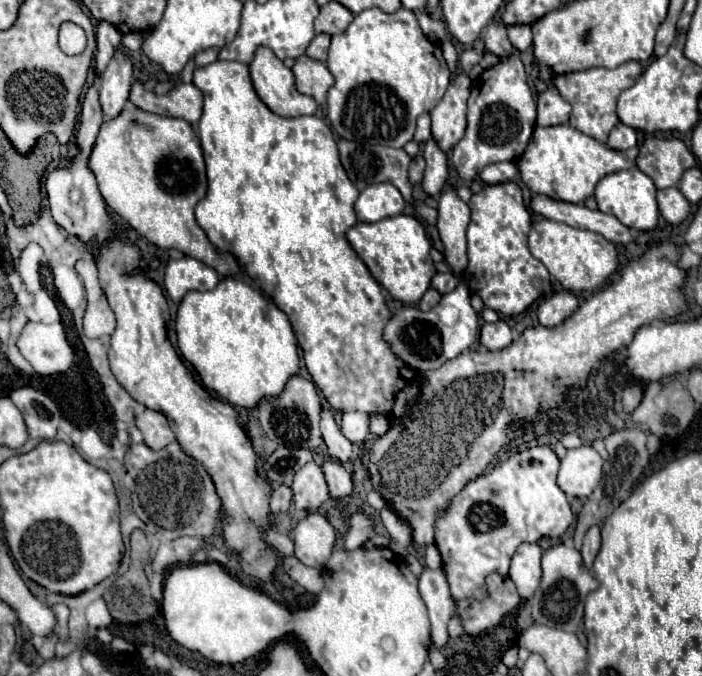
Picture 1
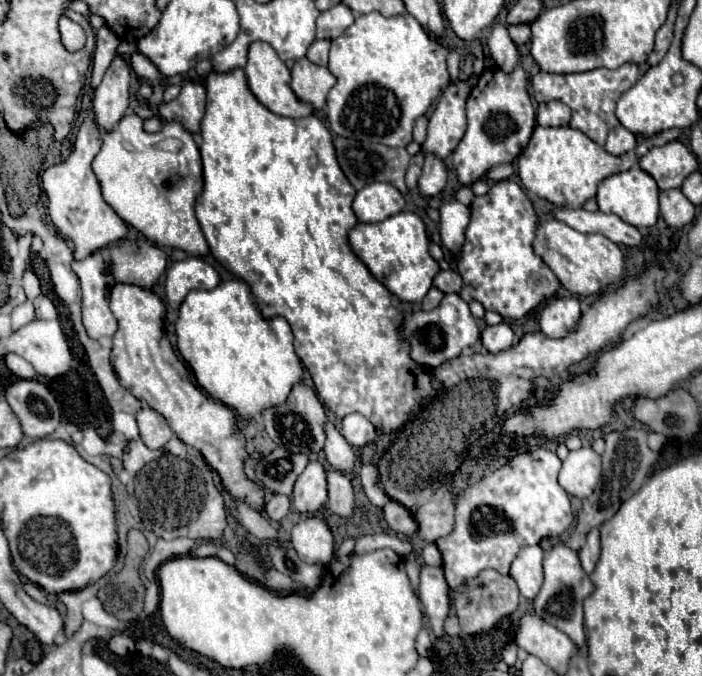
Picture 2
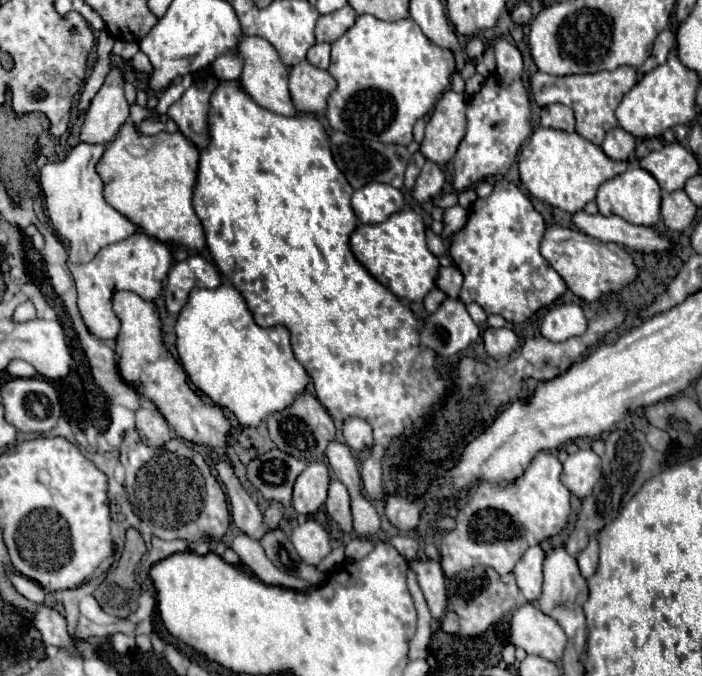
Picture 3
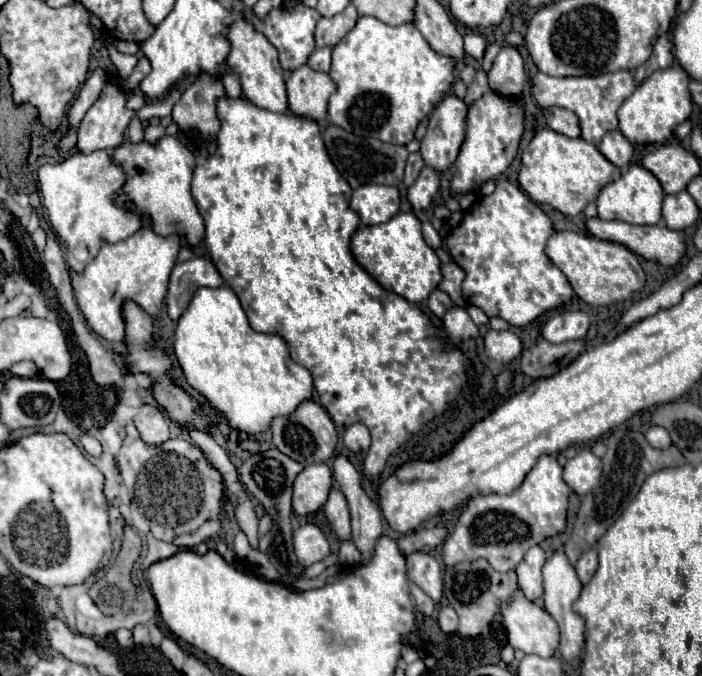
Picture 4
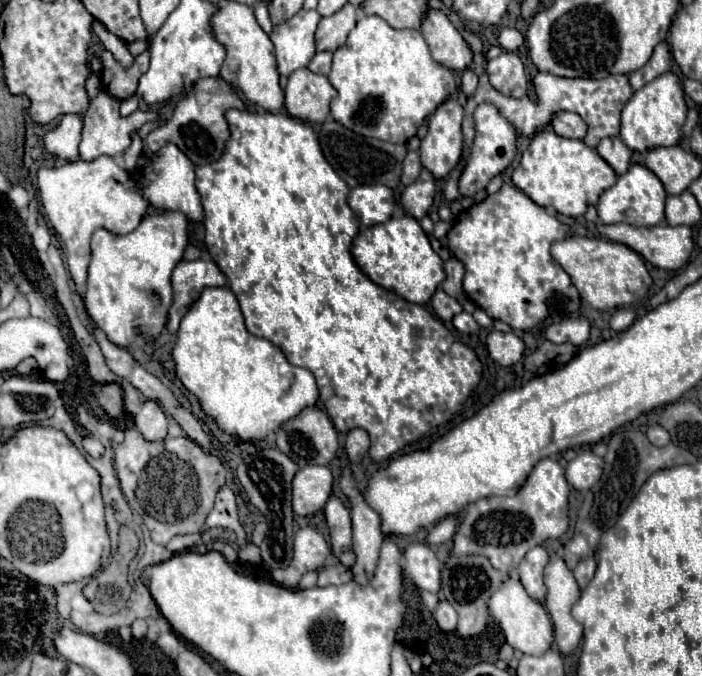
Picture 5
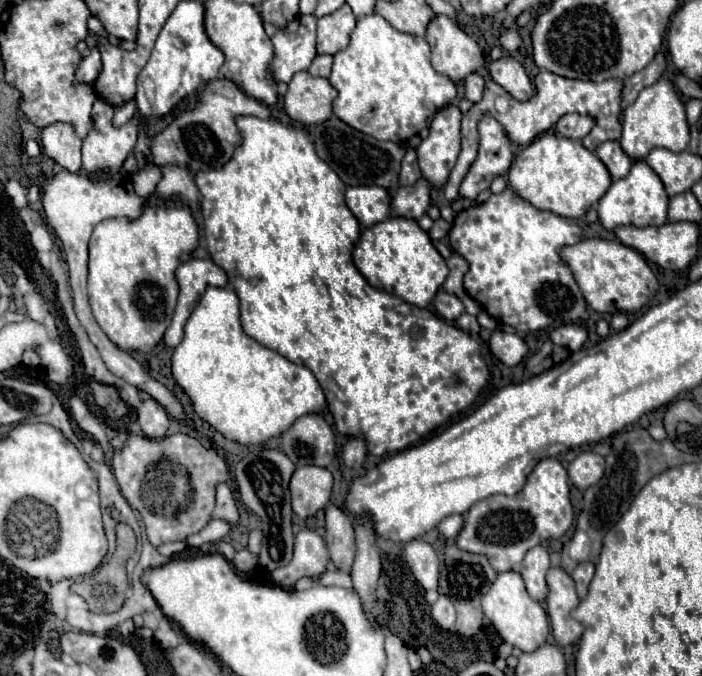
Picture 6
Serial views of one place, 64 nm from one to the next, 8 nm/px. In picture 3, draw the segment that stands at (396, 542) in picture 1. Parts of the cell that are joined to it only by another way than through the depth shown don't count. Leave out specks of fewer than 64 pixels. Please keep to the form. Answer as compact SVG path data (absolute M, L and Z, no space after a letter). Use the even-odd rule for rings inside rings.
M388 496L386 500L386 518L402 532L412 532L424 510L422 500L404 500L404 496Z

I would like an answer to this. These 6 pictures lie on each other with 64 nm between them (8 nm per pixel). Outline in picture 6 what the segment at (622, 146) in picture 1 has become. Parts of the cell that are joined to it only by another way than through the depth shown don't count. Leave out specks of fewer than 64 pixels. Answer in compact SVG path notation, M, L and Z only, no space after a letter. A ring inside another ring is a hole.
M608 140L604 144L600 144L596 148L596 156L606 164L606 168L610 170L612 178L624 178L632 166L632 160L628 158L628 154L622 150L618 140Z

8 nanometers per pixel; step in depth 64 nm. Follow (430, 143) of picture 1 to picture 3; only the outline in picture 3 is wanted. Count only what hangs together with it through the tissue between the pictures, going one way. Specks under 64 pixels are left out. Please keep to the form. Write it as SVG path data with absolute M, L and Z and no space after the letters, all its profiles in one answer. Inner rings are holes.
M426 160L426 164L422 166L422 172L416 180L416 186L414 186L414 198L418 202L426 202L426 200L434 198L442 190L444 182L446 182L446 178L444 178L444 172L440 170L440 166Z

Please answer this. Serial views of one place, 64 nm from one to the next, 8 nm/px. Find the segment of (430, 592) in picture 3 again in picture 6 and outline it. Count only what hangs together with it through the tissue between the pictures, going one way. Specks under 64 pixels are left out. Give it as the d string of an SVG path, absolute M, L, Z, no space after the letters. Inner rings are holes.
M410 540L404 548L404 558L416 578L416 582L426 588L434 590L438 588L438 566L440 560L434 552L434 548L424 540Z

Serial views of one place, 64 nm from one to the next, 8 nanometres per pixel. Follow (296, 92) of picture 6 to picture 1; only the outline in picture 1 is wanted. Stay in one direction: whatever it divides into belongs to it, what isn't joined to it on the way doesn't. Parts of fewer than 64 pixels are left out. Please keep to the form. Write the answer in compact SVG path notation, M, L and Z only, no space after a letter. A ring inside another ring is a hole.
M302 54L296 58L292 72L296 78L298 90L302 94L312 96L318 104L324 104L324 92L328 92L328 88L334 84L334 76L326 68L326 64Z

